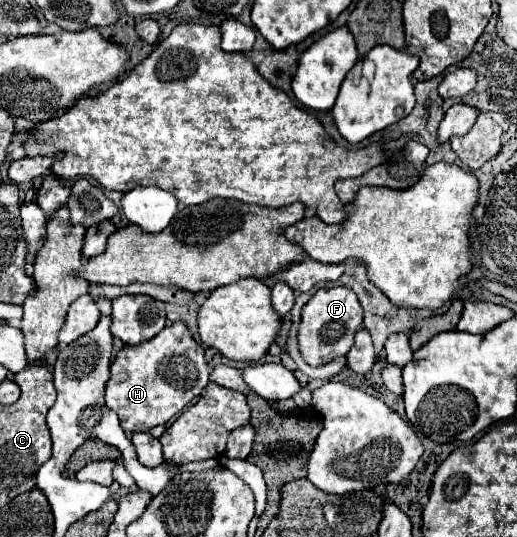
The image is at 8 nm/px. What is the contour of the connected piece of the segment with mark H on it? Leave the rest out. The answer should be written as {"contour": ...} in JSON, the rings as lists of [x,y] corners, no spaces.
{"contour":[[[175,321],[163,327],[153,339],[139,345],[131,345],[131,347],[125,345],[119,351],[119,355],[111,365],[111,379],[107,383],[105,401],[107,401],[107,407],[119,415],[119,421],[125,433],[149,431],[155,425],[169,423],[177,413],[181,413],[187,405],[191,405],[193,399],[197,399],[201,391],[207,387],[207,383],[209,383],[209,367],[205,361],[203,347],[193,339],[185,321]]]}

